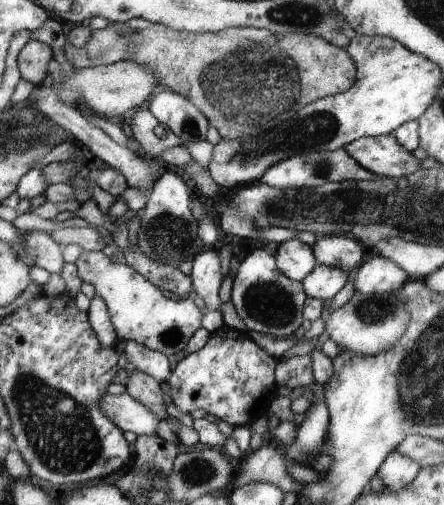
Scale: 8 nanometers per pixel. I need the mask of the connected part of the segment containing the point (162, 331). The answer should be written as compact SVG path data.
M83 251L75 264L82 282L94 286L96 296L104 300L120 341L136 342L173 359L180 350L185 350L190 336L200 328L202 310L198 310L191 299L170 300L162 294L162 289L152 285L135 269L125 263L112 262L102 251Z

